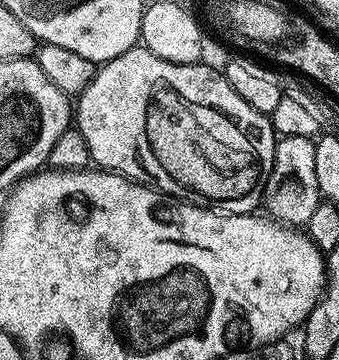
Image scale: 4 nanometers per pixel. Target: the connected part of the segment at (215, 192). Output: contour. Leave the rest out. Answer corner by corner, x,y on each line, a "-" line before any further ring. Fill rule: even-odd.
143,47
127,49
122,55
103,62
97,68
96,78
78,98
80,106
77,104
74,109
74,125
79,129
82,139
86,139
88,155
93,166
106,169
109,173
122,173
133,179
147,179
160,192
167,193
170,197
179,197
181,201
191,201
193,205
202,205
225,213
252,213
255,205
259,206
264,199
264,189
274,167
278,134
272,127
269,114
254,111
254,107
250,107
250,103
246,103
246,99
242,99
242,95
238,95
234,87
230,87
219,68
211,69
204,64
179,65
166,59
158,59
158,55

